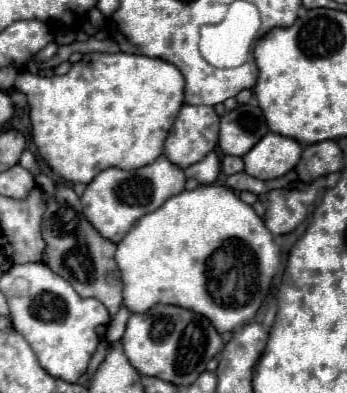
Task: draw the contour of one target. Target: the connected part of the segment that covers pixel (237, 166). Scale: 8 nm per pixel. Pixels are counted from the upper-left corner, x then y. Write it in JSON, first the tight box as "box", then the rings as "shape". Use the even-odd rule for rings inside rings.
{"box":[222,156,244,176],"shape":[[[224,156],[224,160],[222,160],[222,172],[224,172],[226,176],[236,174],[236,172],[242,172],[242,170],[244,170],[242,158],[236,158],[236,156]]]}

